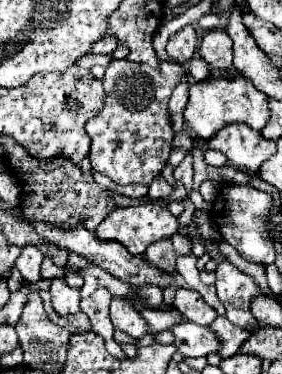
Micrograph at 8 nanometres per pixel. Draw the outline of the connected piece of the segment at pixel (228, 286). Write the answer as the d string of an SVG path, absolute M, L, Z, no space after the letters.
M227 260L217 264L215 276L217 296L227 310L227 318L239 328L253 328L253 332L257 332L259 324L251 312L251 300L259 296L261 290L253 278Z

